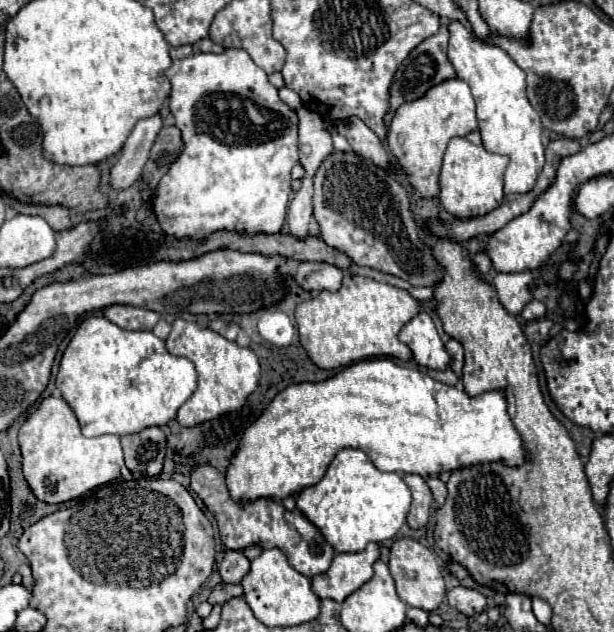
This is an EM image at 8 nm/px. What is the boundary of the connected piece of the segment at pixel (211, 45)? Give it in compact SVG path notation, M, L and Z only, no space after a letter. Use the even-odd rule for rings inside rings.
M206 37L206 39L202 39L202 41L198 41L198 43L194 45L194 51L196 51L196 53L222 53L224 47Z

